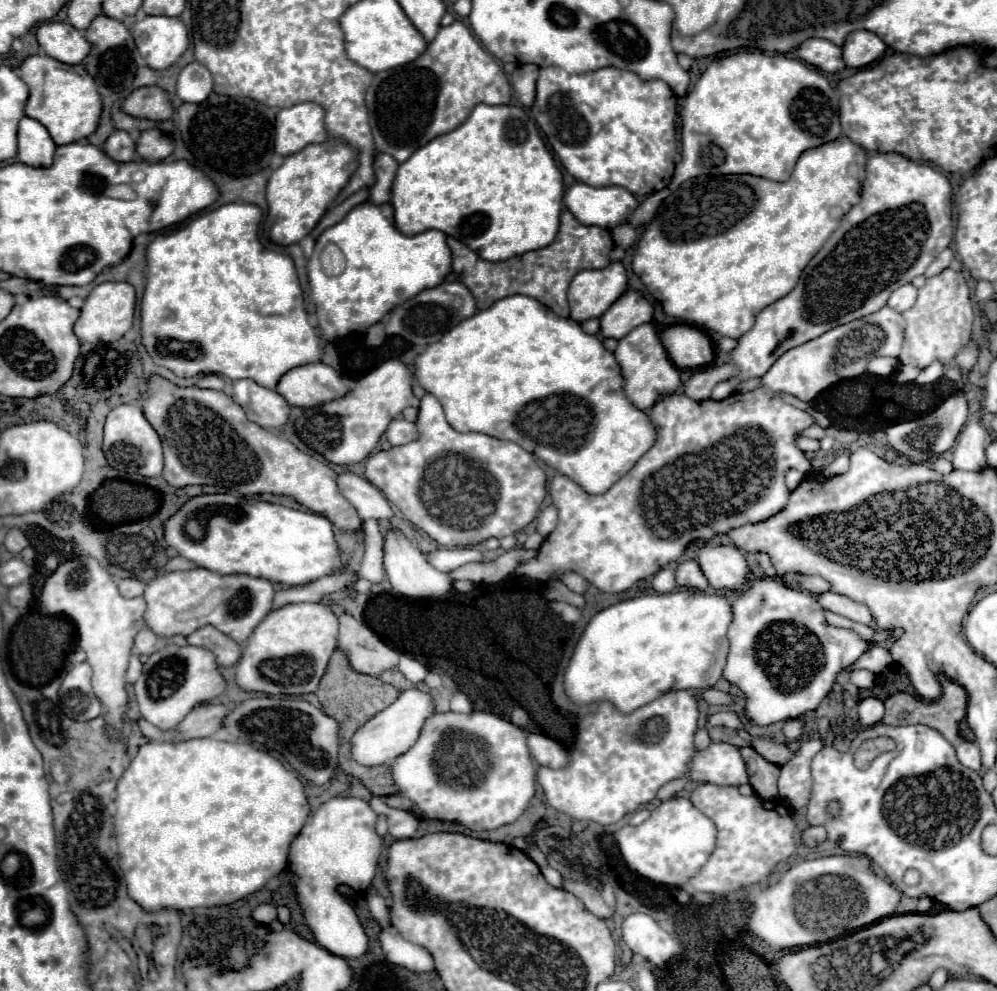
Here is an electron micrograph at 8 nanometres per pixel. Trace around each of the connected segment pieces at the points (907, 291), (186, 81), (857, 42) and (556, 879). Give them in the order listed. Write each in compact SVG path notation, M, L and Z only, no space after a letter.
M904 284L904 286L900 286L898 290L892 292L888 306L894 308L896 312L906 312L916 302L916 294L918 294L918 290L912 284Z
M190 62L182 68L176 84L176 94L182 102L200 104L212 92L212 74L200 62Z
M852 32L842 46L844 62L850 68L864 68L886 54L886 44L872 32Z
M544 866L544 868L540 868L540 872L542 872L542 876L546 878L546 882L548 882L550 886L554 886L554 888L562 888L562 876L560 876L554 868Z

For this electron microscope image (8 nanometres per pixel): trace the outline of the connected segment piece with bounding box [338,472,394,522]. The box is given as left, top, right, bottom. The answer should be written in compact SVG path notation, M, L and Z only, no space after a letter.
M346 472L338 476L338 486L342 496L358 510L362 520L374 518L380 522L388 522L394 518L394 510L386 496L366 478Z

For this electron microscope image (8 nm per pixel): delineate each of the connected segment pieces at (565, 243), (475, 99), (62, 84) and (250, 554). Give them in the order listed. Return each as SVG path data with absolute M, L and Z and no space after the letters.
M562 210L560 232L556 240L542 250L526 252L504 262L486 262L454 238L448 238L448 248L452 250L452 272L458 276L458 282L462 282L472 292L478 310L492 306L496 300L504 296L524 294L540 300L558 316L564 316L564 312L568 312L566 290L572 276L576 276L582 270L606 268L612 262L610 252L614 250L614 240L608 228L584 226L568 210Z
M456 20L450 26L440 28L438 36L428 44L426 52L414 62L374 74L374 80L366 92L366 106L376 150L390 154L392 158L396 158L396 162L404 162L414 150L422 148L436 136L458 128L478 104L490 104L490 106L510 104L512 92L508 76L498 66L494 56L492 58L490 56L492 54L482 48L482 44L472 36L468 26Z
M34 54L22 62L18 74L30 90L24 114L44 124L58 146L84 140L96 130L102 112L102 100L92 76L88 76L82 66L68 66L52 60L46 54Z
M202 494L190 498L164 522L164 540L180 556L222 576L246 574L284 586L300 586L340 568L332 522L326 516L280 504L232 496Z

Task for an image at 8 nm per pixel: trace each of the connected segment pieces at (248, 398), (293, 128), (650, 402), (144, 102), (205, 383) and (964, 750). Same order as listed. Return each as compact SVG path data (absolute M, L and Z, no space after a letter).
M254 380L232 382L232 400L240 404L246 416L262 428L282 428L288 422L290 406L286 400Z
M304 102L276 114L274 150L280 156L296 154L308 144L320 144L326 140L326 136L324 110L318 104Z
M642 324L642 326L634 328L628 336L624 336L618 342L614 358L622 370L622 378L624 378L622 390L624 390L626 398L638 410L650 410L656 404L656 396L660 400L666 394L674 394L682 386L680 368L676 366L674 358L670 354L672 352L666 350L666 338L656 334L652 324Z
M146 86L146 88L134 90L122 102L122 112L136 118L152 120L152 122L166 122L168 118L172 118L174 108L162 88Z
M210 374L210 376L204 376L200 382L198 382L198 386L200 388L210 388L210 390L226 390L226 384L224 384L224 380L220 378L220 376L214 376L214 374Z
M962 742L956 746L956 756L960 764L964 764L970 770L980 772L980 750L974 742Z

